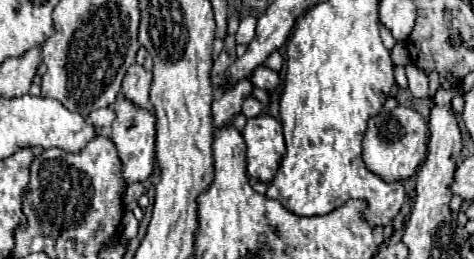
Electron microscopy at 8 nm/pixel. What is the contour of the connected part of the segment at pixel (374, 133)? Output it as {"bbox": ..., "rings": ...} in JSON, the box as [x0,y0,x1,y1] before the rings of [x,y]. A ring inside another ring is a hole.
{"bbox":[362,105,426,180],"rings":[[[399,105],[386,116],[370,118],[362,140],[362,158],[366,168],[370,168],[370,172],[374,172],[382,180],[408,180],[426,160],[426,132],[426,120],[414,108]]]}

